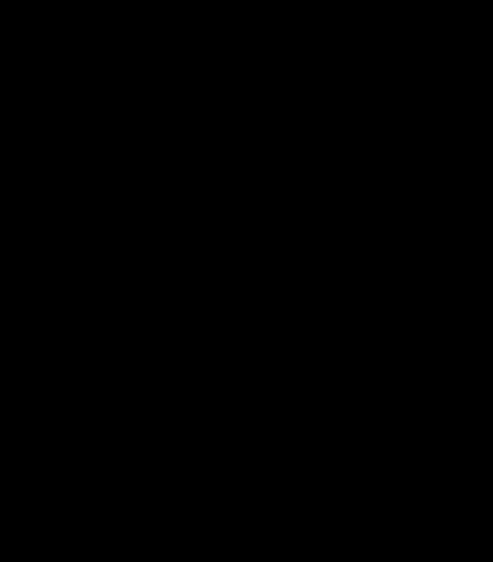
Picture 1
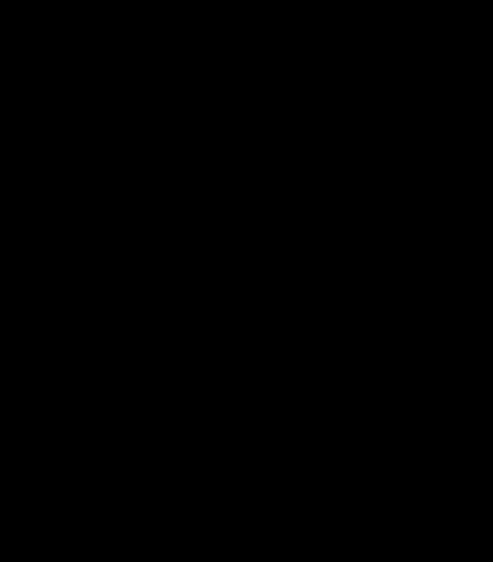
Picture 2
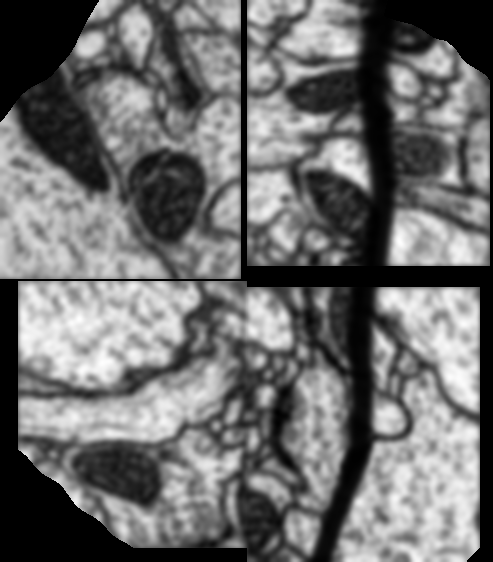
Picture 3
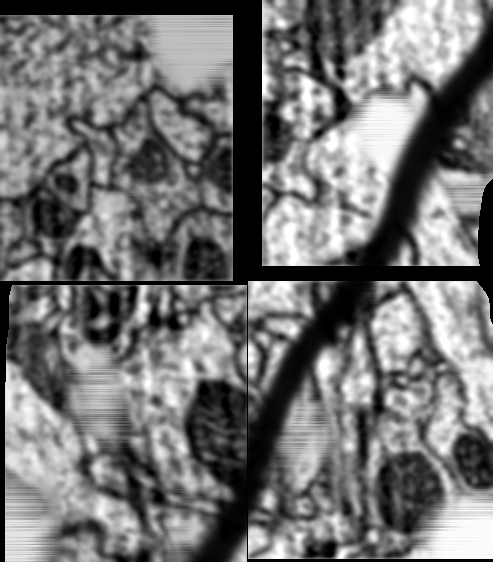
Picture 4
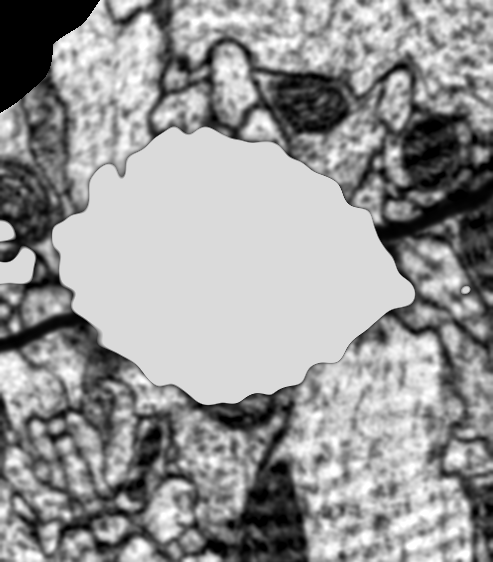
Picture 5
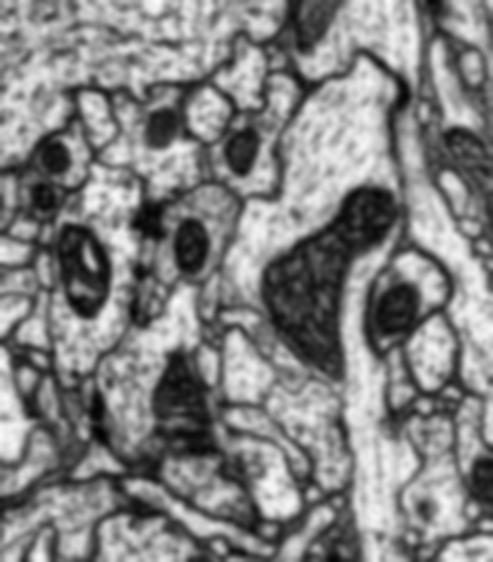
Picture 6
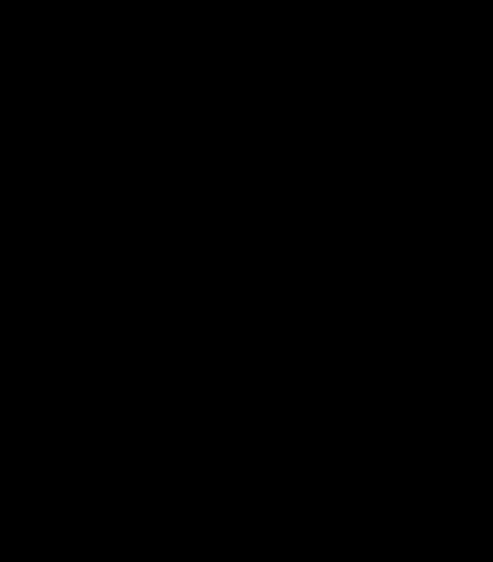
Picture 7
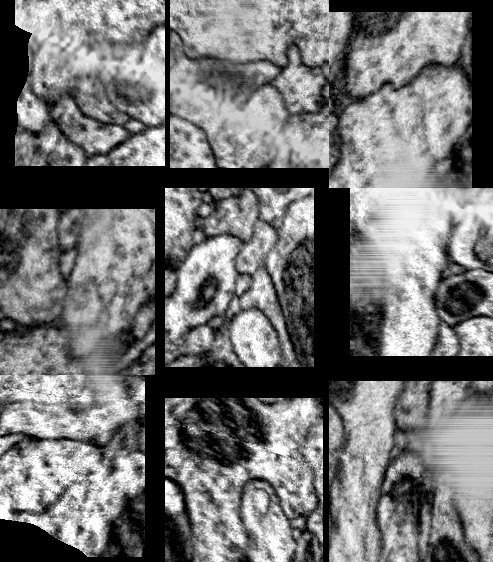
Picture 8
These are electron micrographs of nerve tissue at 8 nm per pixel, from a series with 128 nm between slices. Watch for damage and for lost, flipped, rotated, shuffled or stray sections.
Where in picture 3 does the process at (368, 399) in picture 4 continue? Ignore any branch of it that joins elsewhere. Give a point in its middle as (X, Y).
(350, 122)

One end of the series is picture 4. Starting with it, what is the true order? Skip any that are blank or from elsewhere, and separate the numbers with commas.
4, 6, 8, 5, 3

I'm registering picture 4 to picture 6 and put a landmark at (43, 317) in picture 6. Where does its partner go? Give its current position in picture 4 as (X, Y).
(57, 328)

